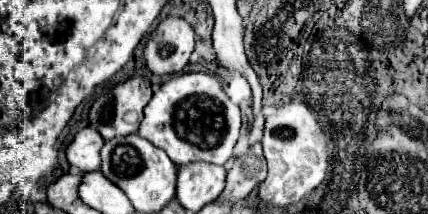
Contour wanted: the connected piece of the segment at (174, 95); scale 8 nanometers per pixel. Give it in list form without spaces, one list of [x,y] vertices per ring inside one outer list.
[[[186,72],[170,78],[154,92],[144,108],[144,120],[138,134],[162,148],[174,164],[196,160],[224,164],[234,150],[240,130],[240,108],[224,94],[216,76],[204,72]]]

